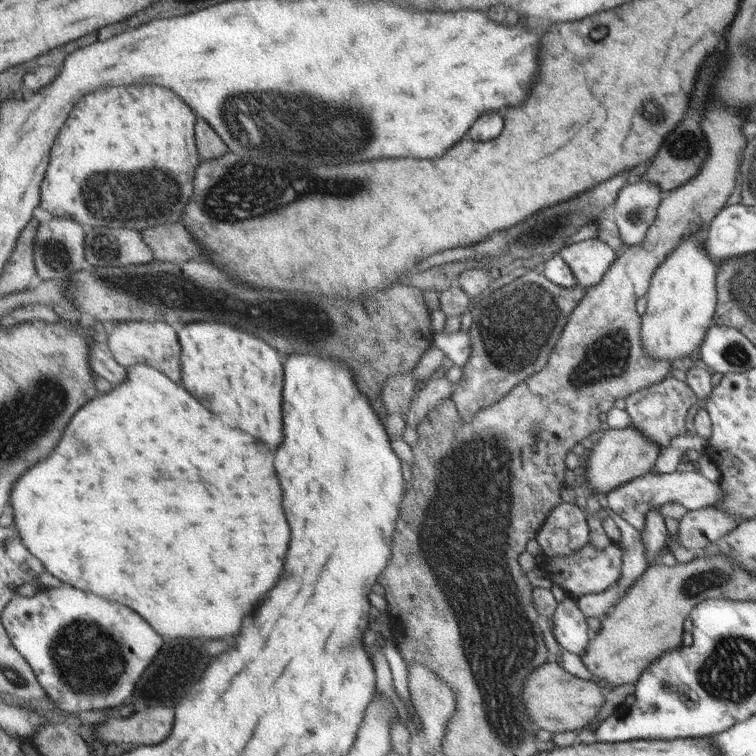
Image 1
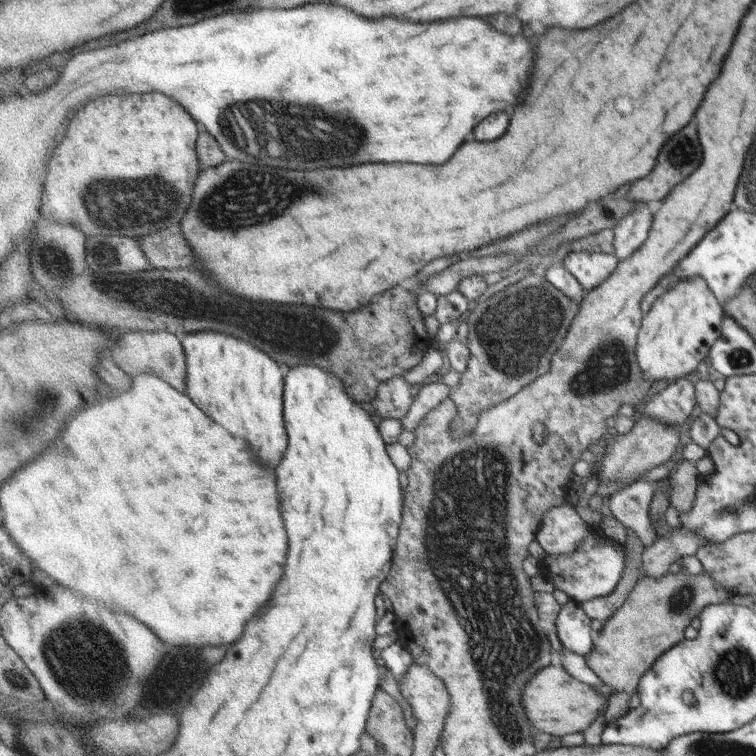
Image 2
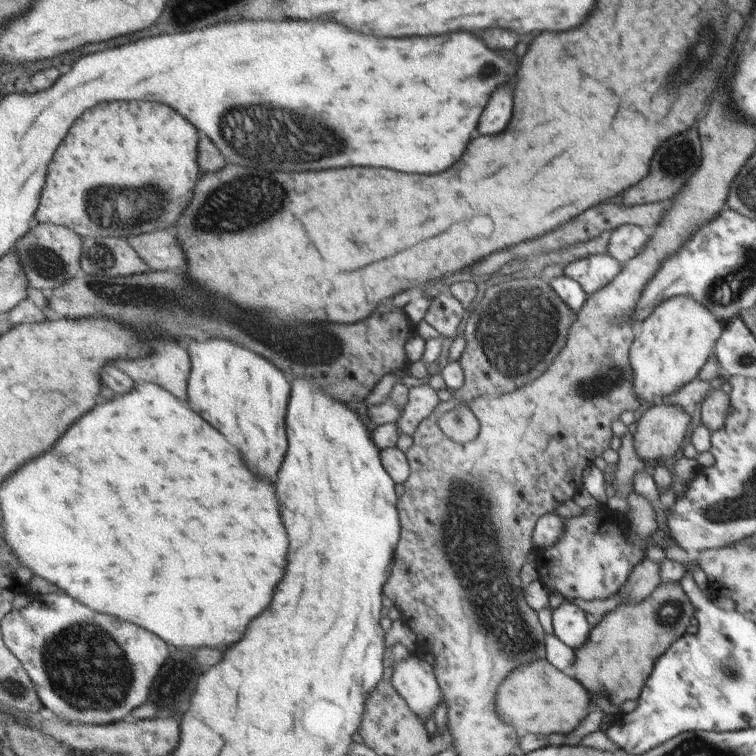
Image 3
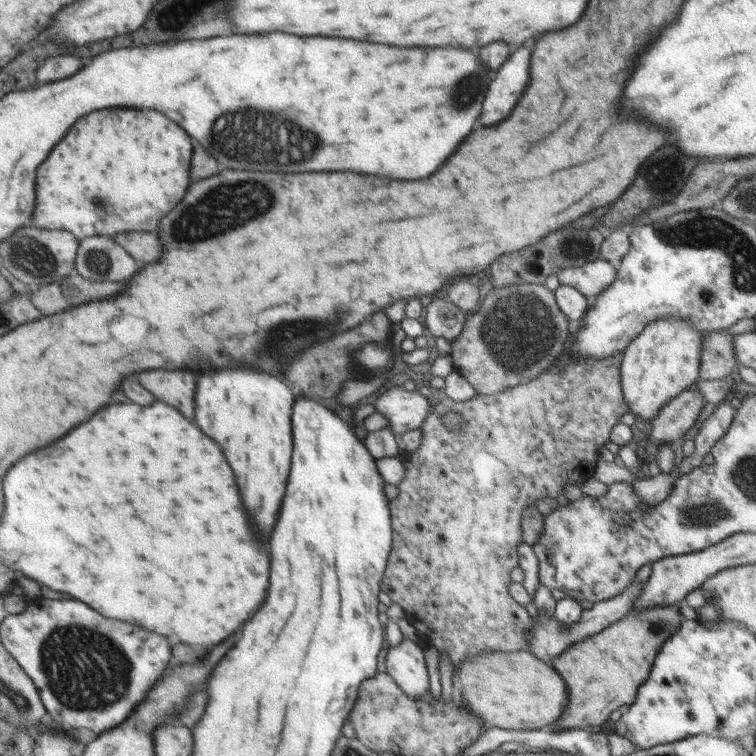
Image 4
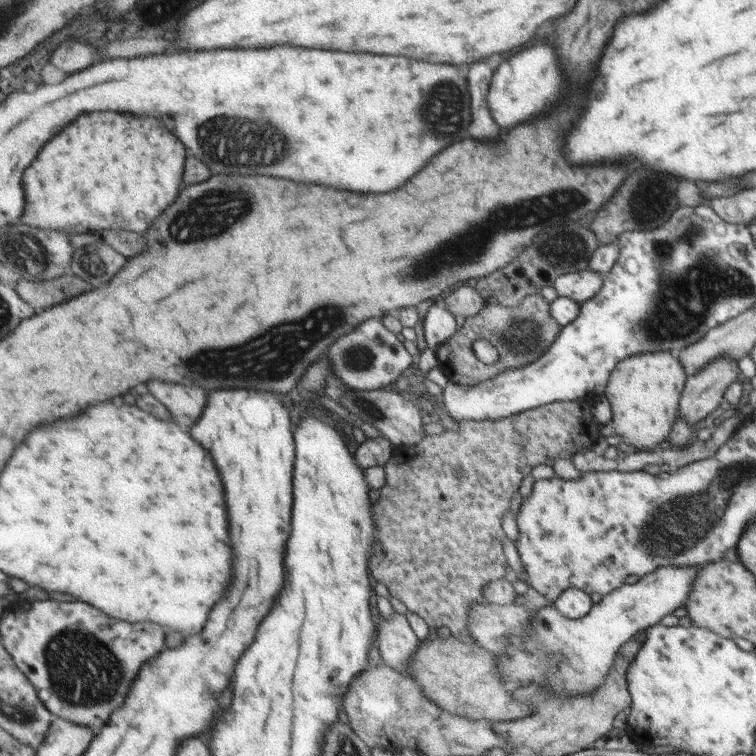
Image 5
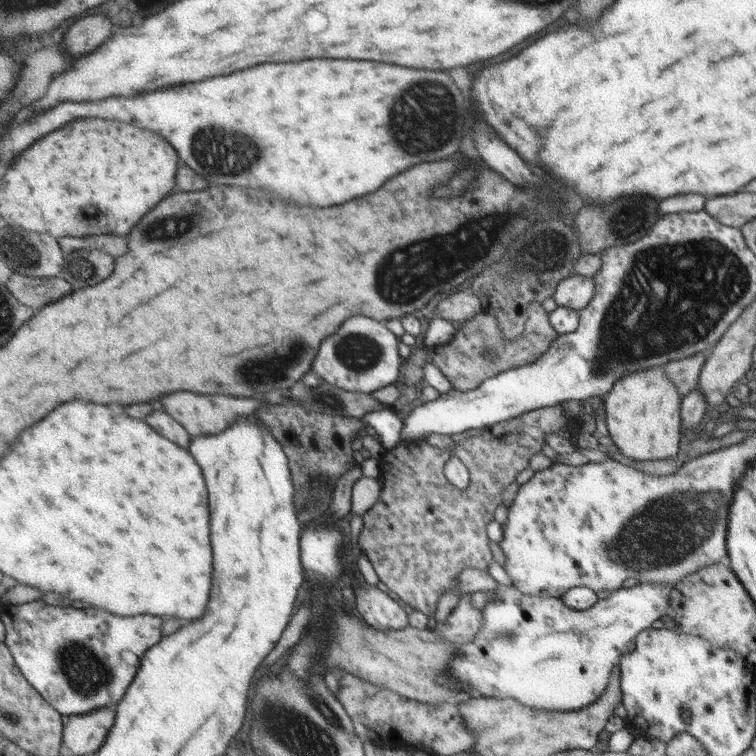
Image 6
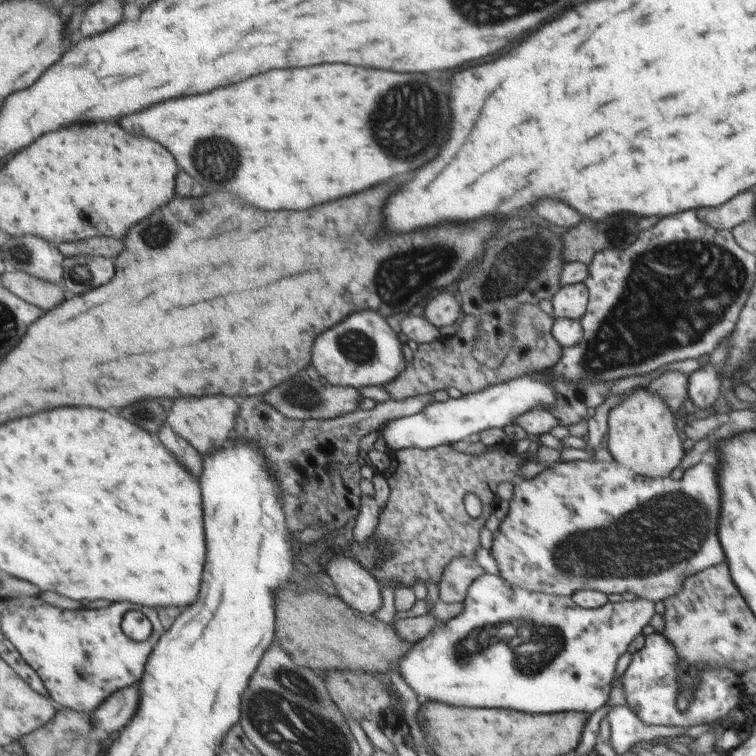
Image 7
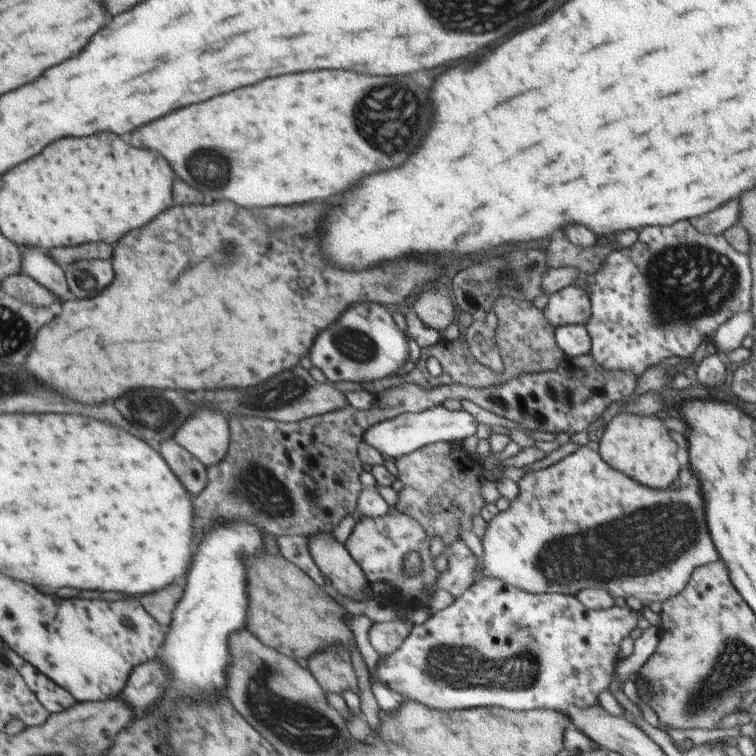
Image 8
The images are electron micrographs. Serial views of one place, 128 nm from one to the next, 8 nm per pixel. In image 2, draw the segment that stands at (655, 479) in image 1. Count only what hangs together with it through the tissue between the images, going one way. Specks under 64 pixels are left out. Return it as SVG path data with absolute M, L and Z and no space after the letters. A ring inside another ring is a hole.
M670 477L660 479L660 482L634 483L609 497L610 512L624 527L632 528L645 547L652 546L657 538L651 527L649 514L652 500L660 488L666 488L668 499L672 498L674 484Z

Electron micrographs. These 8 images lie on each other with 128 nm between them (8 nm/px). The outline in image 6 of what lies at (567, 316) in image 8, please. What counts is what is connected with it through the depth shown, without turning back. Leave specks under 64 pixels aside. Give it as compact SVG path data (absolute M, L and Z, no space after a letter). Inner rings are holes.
M569 276L557 284L553 299L558 307L582 311L595 296L595 281L592 277Z

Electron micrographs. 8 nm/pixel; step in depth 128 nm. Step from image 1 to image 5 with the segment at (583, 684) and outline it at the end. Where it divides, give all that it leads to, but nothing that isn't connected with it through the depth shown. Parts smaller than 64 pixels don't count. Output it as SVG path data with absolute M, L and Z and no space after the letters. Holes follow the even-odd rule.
M428 634L423 638L422 648L418 648L412 662L414 682L422 686L422 692L434 700L442 710L475 721L487 720L491 723L506 722L514 718L526 718L533 712L528 704L518 704L506 686L506 680L498 678L498 660L490 650L475 643L461 642L450 636L443 639L438 634Z

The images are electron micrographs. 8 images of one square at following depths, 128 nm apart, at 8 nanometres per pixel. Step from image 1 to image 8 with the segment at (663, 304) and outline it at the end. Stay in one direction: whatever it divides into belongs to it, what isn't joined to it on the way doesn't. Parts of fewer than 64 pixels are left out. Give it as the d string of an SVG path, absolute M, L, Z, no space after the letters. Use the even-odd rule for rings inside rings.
M618 413L605 426L599 442L599 453L608 464L616 464L616 470L631 476L638 484L654 488L668 488L678 472L680 464L676 458L678 446L670 438L666 424L656 415L638 416L637 414Z

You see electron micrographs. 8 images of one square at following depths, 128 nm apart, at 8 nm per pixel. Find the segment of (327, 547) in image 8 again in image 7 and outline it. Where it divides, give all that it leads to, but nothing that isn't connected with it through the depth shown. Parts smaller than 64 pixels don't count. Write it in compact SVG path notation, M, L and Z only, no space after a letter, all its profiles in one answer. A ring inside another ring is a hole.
M342 550L337 551L327 564L327 572L340 588L344 600L356 612L374 616L382 608L381 586L375 576L360 566L354 559L344 555Z

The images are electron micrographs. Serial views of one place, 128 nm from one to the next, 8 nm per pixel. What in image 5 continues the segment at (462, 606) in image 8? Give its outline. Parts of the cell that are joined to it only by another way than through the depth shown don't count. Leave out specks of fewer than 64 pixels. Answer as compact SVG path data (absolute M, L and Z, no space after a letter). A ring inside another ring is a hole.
M699 566L694 568L660 568L651 575L643 576L635 584L624 584L610 595L603 596L601 602L593 604L590 612L582 618L564 618L554 604L541 607L536 618L526 624L526 632L512 632L506 636L502 652L492 652L498 660L498 678L506 684L554 684L560 686L554 694L588 694L600 688L608 678L608 672L615 666L616 655L634 636L656 626L664 616L673 614L680 608L692 588L694 576Z

